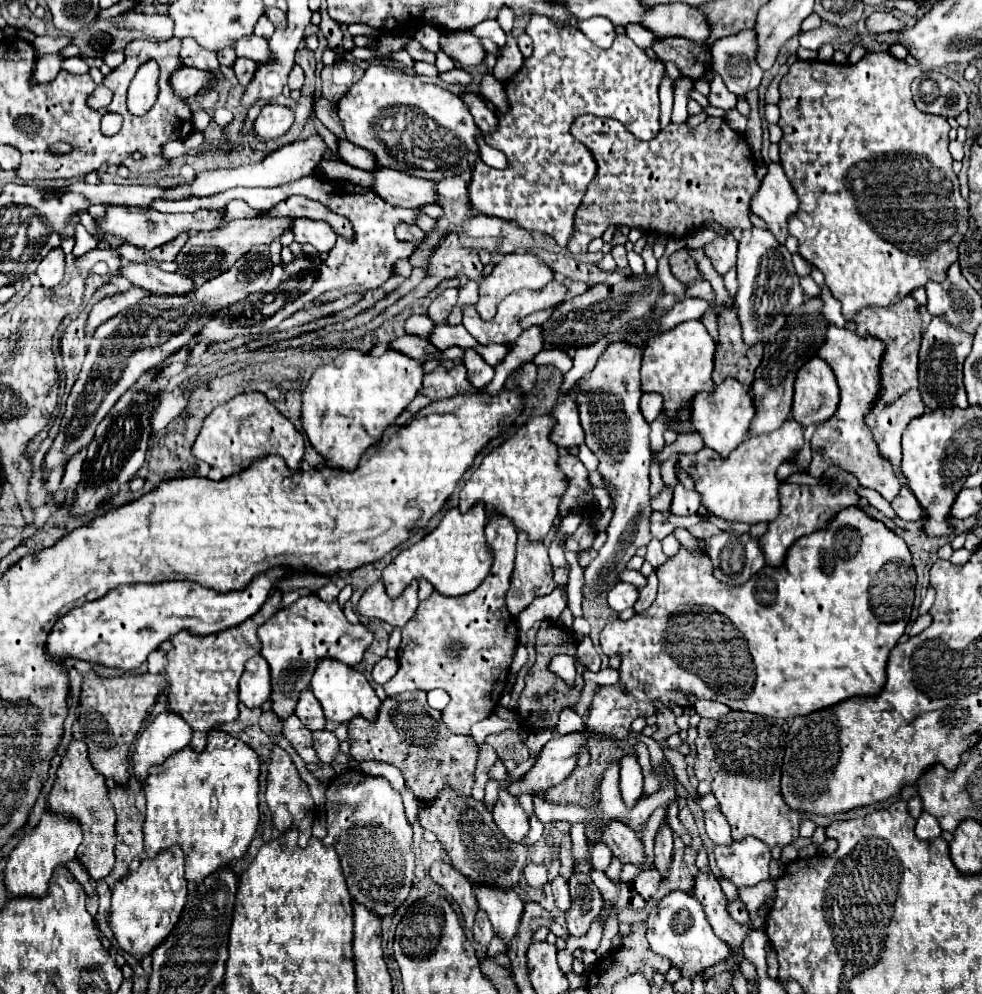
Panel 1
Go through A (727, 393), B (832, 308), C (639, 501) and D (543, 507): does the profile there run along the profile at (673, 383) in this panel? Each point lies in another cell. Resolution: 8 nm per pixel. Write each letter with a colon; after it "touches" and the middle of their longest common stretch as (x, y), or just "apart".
A: touches (690, 406)
B: apart
C: touches (640, 367)
D: apart

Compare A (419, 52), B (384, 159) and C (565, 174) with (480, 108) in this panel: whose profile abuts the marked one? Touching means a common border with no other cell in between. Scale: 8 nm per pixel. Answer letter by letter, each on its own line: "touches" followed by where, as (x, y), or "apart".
A: apart
B: touches (469, 112)
C: touches (496, 124)

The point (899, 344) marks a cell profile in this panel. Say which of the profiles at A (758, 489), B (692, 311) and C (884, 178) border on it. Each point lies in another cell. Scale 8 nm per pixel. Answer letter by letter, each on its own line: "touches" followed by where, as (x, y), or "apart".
A: apart
B: apart
C: touches (880, 306)

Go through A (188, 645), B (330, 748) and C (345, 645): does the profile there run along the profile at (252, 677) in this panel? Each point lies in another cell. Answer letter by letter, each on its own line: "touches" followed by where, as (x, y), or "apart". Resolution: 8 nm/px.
A: touches (241, 675)
B: apart
C: touches (270, 674)

